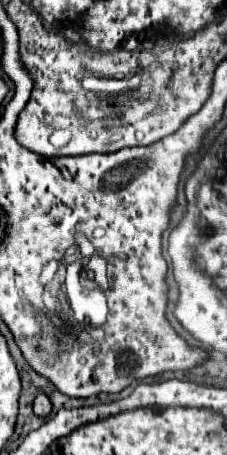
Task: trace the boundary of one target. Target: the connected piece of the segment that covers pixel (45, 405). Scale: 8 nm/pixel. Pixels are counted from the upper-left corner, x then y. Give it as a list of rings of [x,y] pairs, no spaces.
[[[43,392],[37,394],[37,398],[33,402],[33,412],[37,416],[49,416],[49,412],[51,412],[51,400],[49,400],[47,394],[43,394]]]

